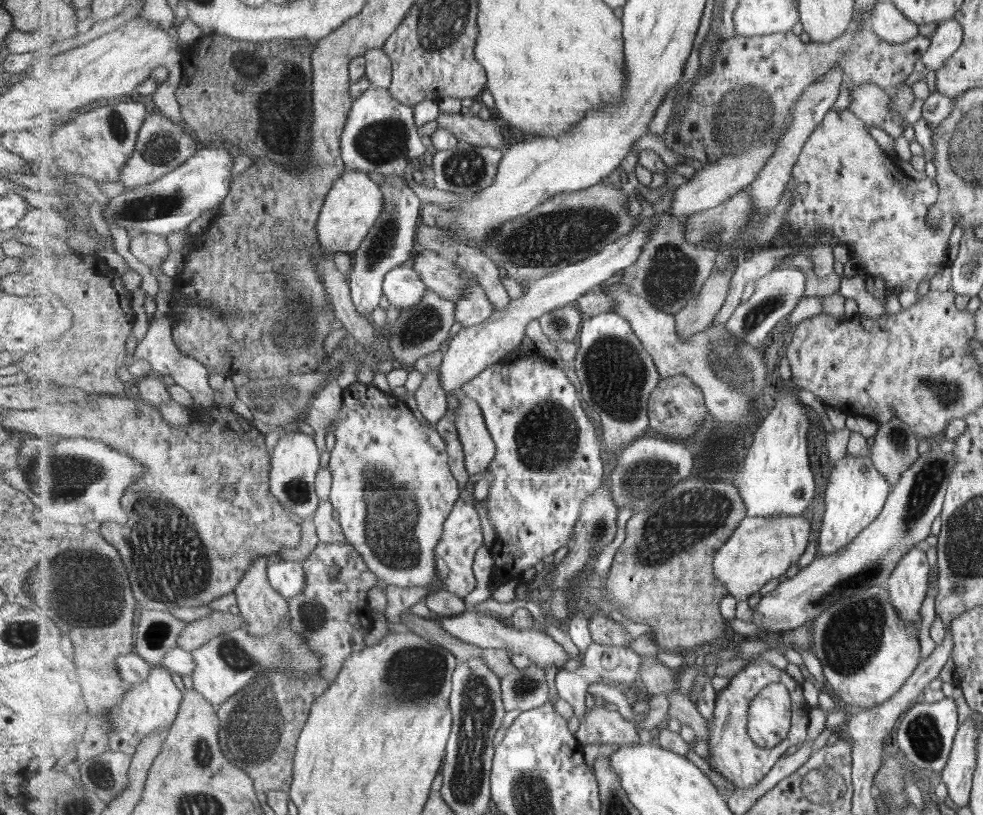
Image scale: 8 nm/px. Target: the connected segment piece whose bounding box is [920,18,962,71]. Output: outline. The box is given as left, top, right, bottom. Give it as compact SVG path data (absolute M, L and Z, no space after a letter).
M954 18L939 22L929 36L929 46L920 56L924 68L936 71L961 44L961 25Z

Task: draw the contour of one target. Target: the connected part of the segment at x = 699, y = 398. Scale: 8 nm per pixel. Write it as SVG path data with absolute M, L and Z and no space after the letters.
M685 374L662 379L659 384L660 386L652 393L649 403L650 427L671 437L680 438L695 434L703 420L707 418L707 412L709 413L701 388Z

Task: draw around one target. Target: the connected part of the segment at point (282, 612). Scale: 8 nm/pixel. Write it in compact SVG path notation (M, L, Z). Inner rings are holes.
M261 556L257 562L245 573L242 574L242 583L235 590L238 608L243 617L246 618L247 632L255 637L269 635L278 630L280 624L284 624L284 617L289 616L290 604L283 596L277 593L269 583L268 556Z

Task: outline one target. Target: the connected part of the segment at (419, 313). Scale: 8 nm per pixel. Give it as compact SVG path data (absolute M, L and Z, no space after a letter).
M428 289L419 304L401 309L399 317L391 324L387 340L395 363L405 362L408 366L414 366L419 358L445 347L456 323L455 308L456 303Z

